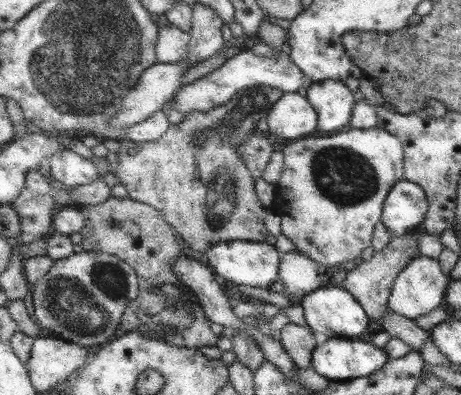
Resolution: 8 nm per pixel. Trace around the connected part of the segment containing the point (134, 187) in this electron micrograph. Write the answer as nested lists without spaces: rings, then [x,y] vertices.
[[[267,86],[241,90],[227,105],[216,107],[208,112],[197,111],[187,114],[182,122],[173,124],[168,134],[161,139],[147,143],[125,139],[119,153],[121,158],[119,165],[110,165],[108,156],[94,156],[92,160],[99,166],[103,176],[107,173],[117,175],[129,188],[131,198],[141,203],[151,204],[162,211],[162,215],[169,220],[169,223],[174,224],[183,240],[195,252],[207,255],[215,244],[240,240],[266,243],[270,233],[265,225],[265,216],[272,208],[267,208],[262,202],[258,194],[258,179],[246,164],[245,159],[242,159],[242,155],[239,155],[238,147],[248,142],[251,134],[259,132],[257,122],[268,119],[274,105],[277,105],[285,94],[283,90]]]

